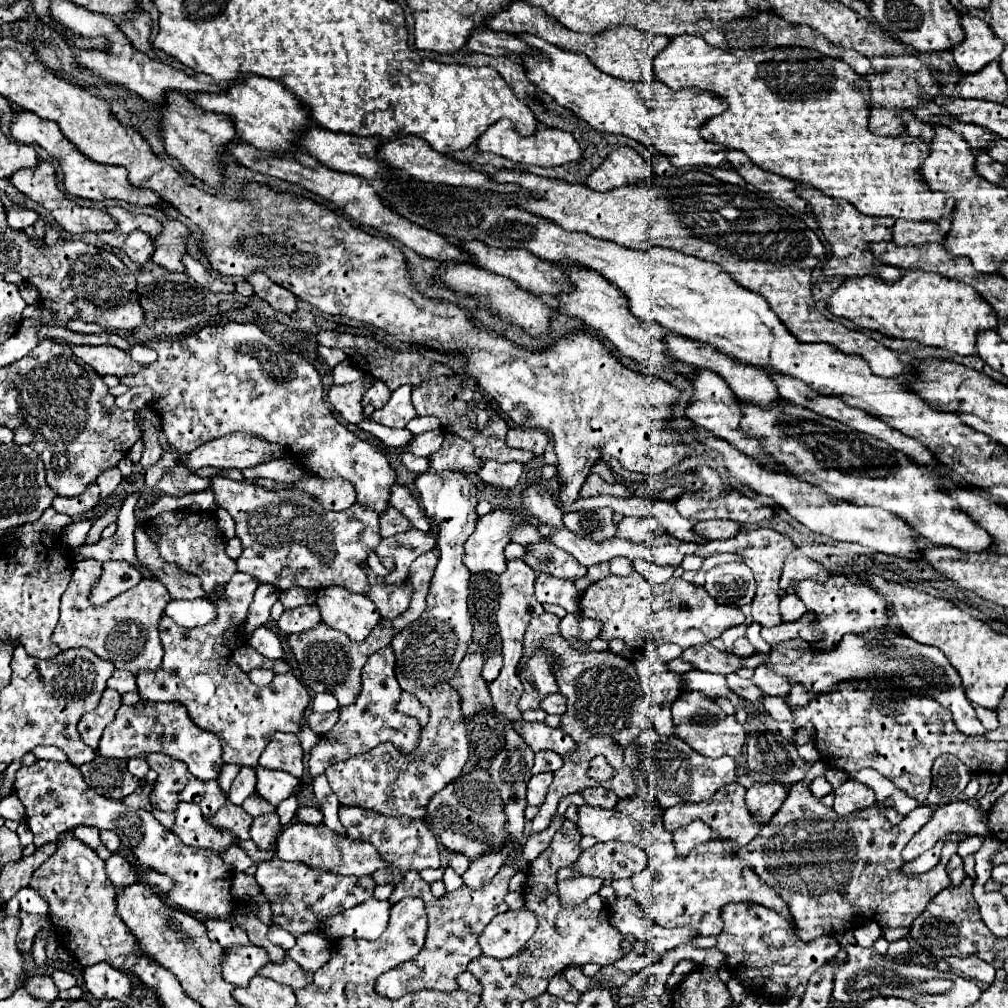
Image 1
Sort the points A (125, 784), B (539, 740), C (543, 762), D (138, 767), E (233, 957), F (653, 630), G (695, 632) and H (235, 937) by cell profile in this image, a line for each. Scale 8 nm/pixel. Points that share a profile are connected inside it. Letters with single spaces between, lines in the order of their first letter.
A
B
C
D
E
F G
H

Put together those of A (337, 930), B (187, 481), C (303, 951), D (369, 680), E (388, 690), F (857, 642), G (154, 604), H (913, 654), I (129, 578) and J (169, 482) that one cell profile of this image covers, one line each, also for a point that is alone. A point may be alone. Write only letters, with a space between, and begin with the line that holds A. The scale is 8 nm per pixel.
A
B J
C
D E
F H
G
I

